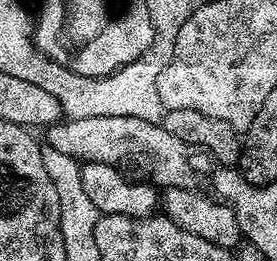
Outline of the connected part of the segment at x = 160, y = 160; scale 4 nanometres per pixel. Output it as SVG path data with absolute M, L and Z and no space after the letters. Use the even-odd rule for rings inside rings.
M136 117L69 118L67 121L59 122L53 131L54 136L48 139L48 143L56 149L56 153L64 153L82 163L115 165L121 164L121 159L126 159L129 155L143 155L154 170L153 182L159 188L191 189L195 186L194 167L190 164L191 152L188 145L180 141L180 137L168 133L168 129L164 129L161 123L149 123Z

